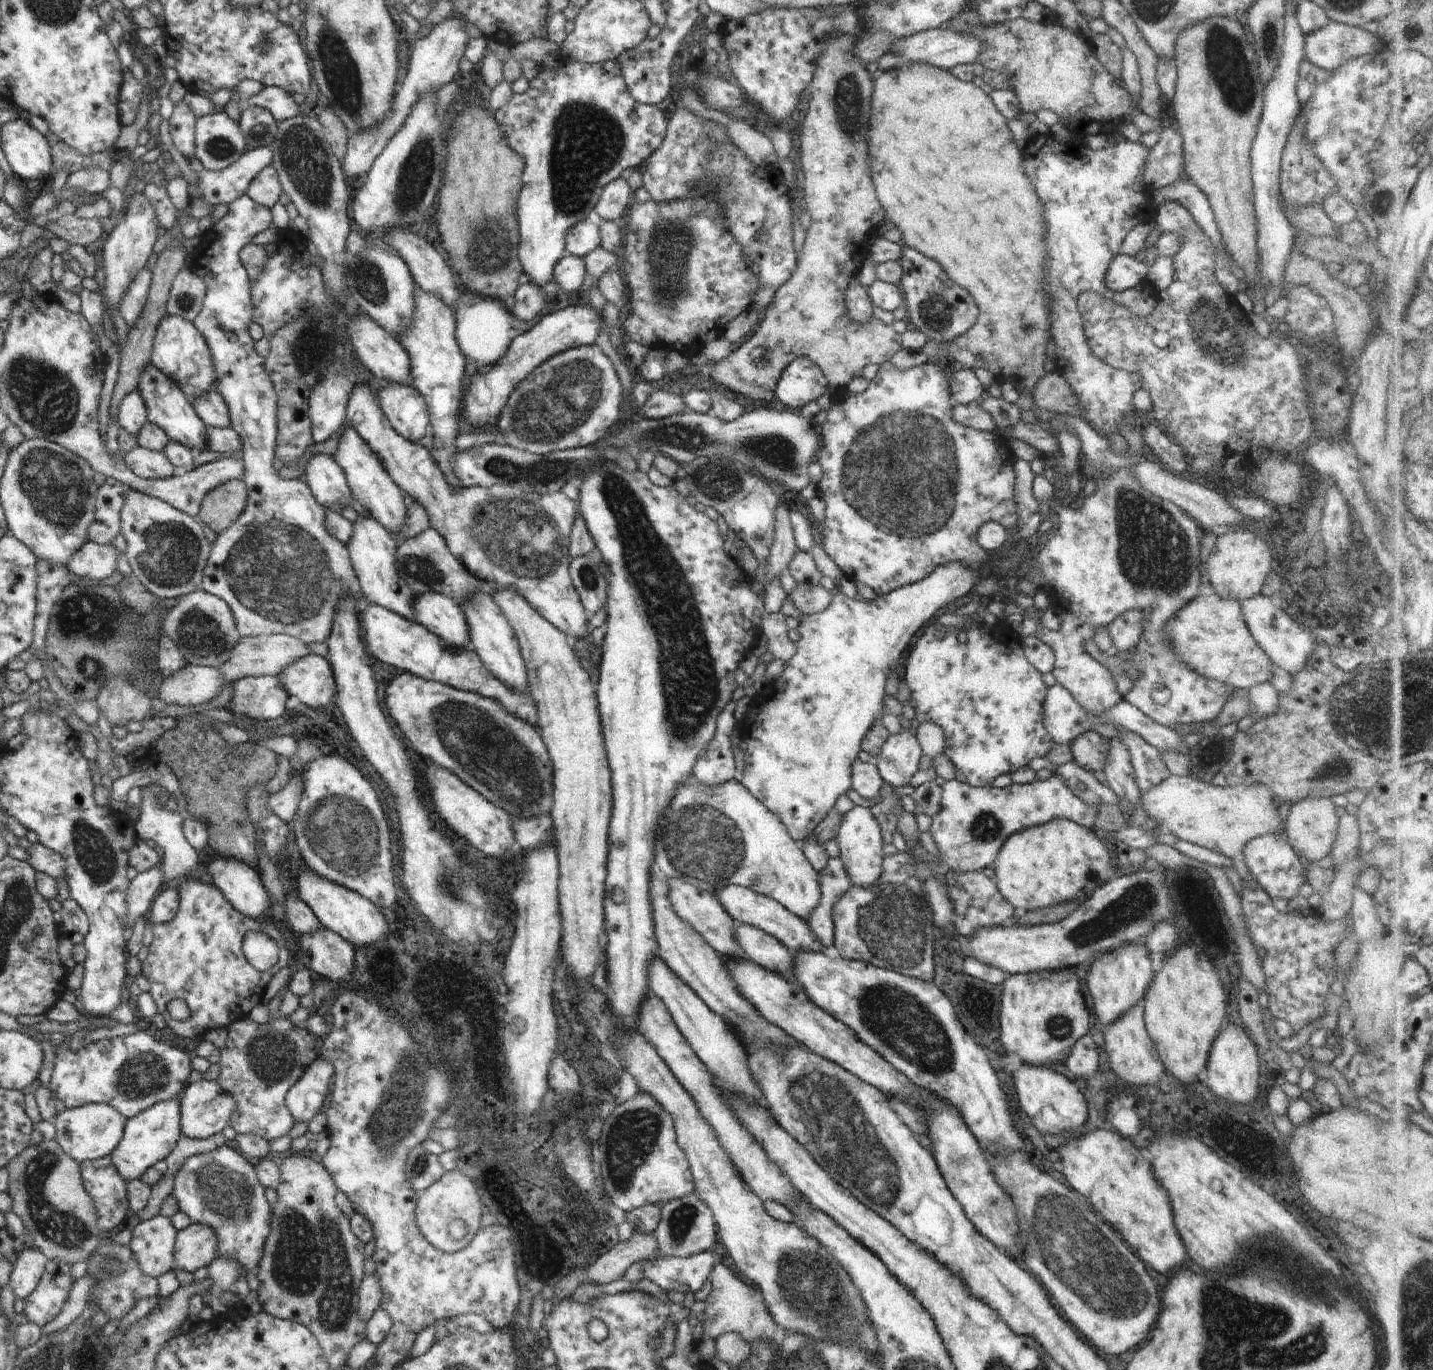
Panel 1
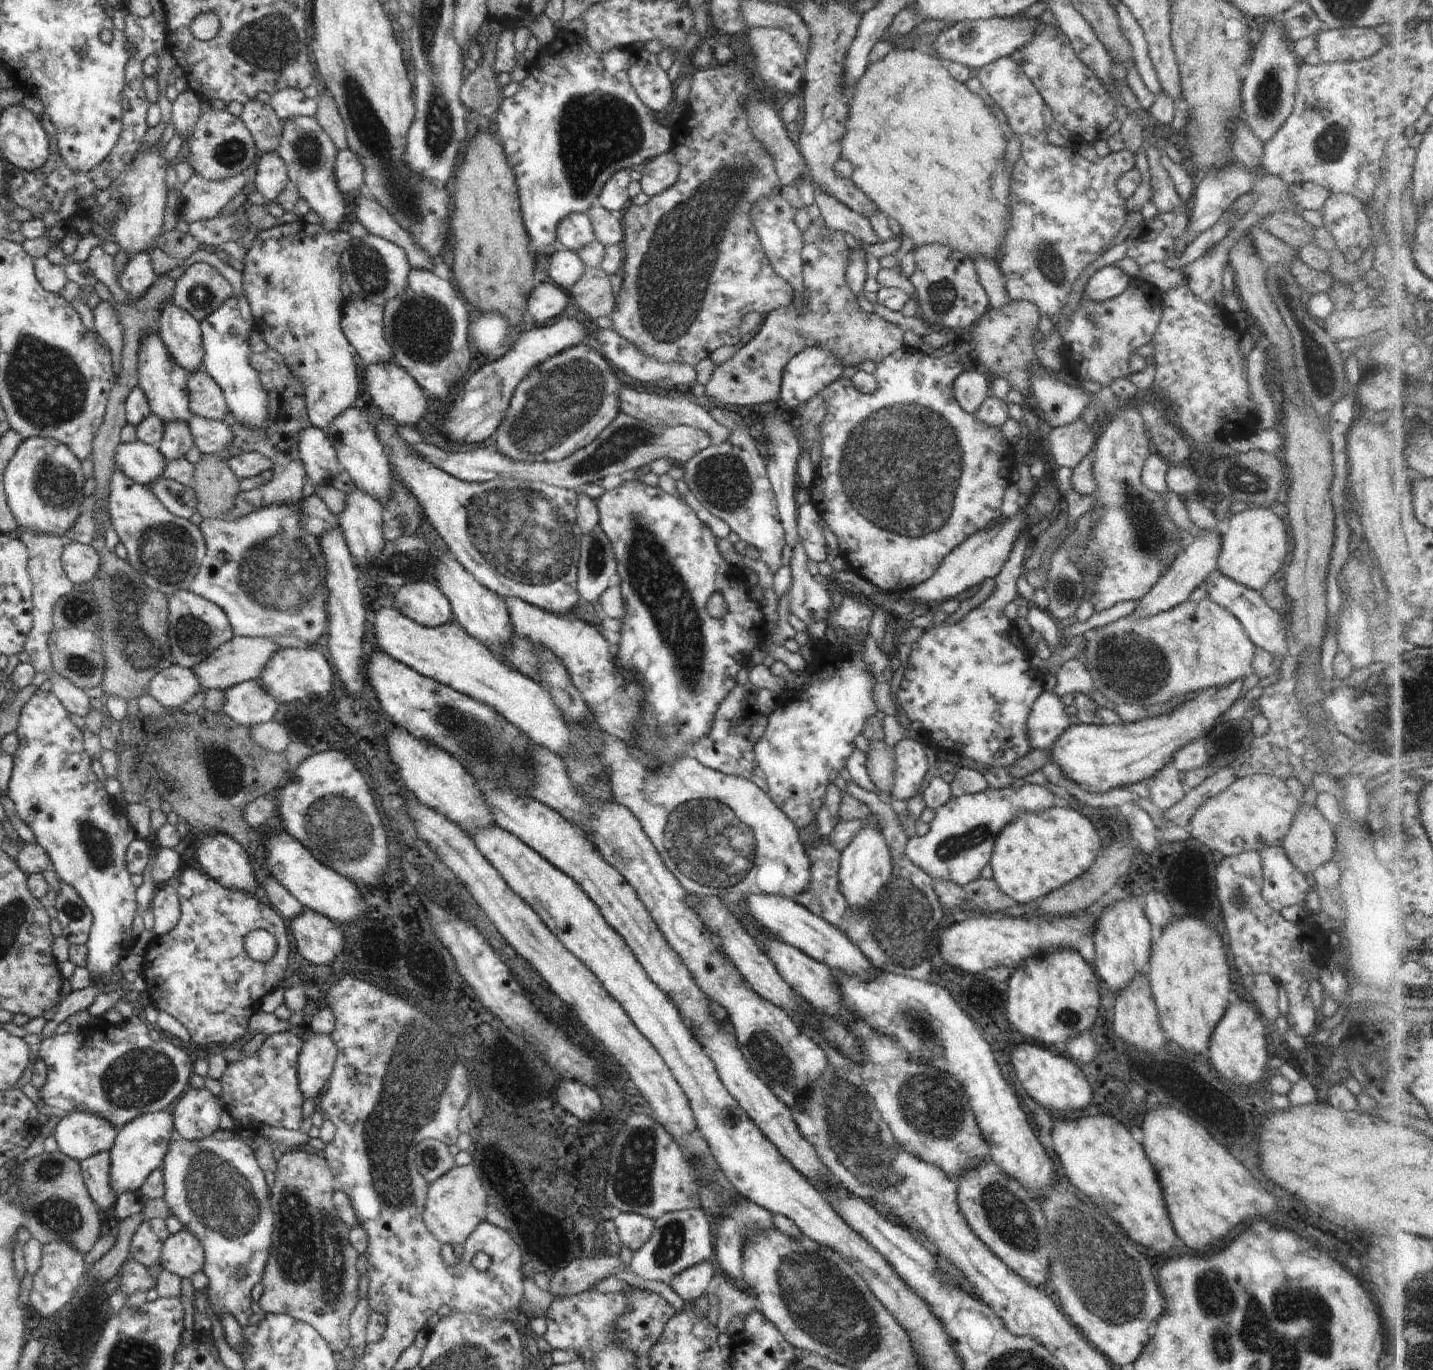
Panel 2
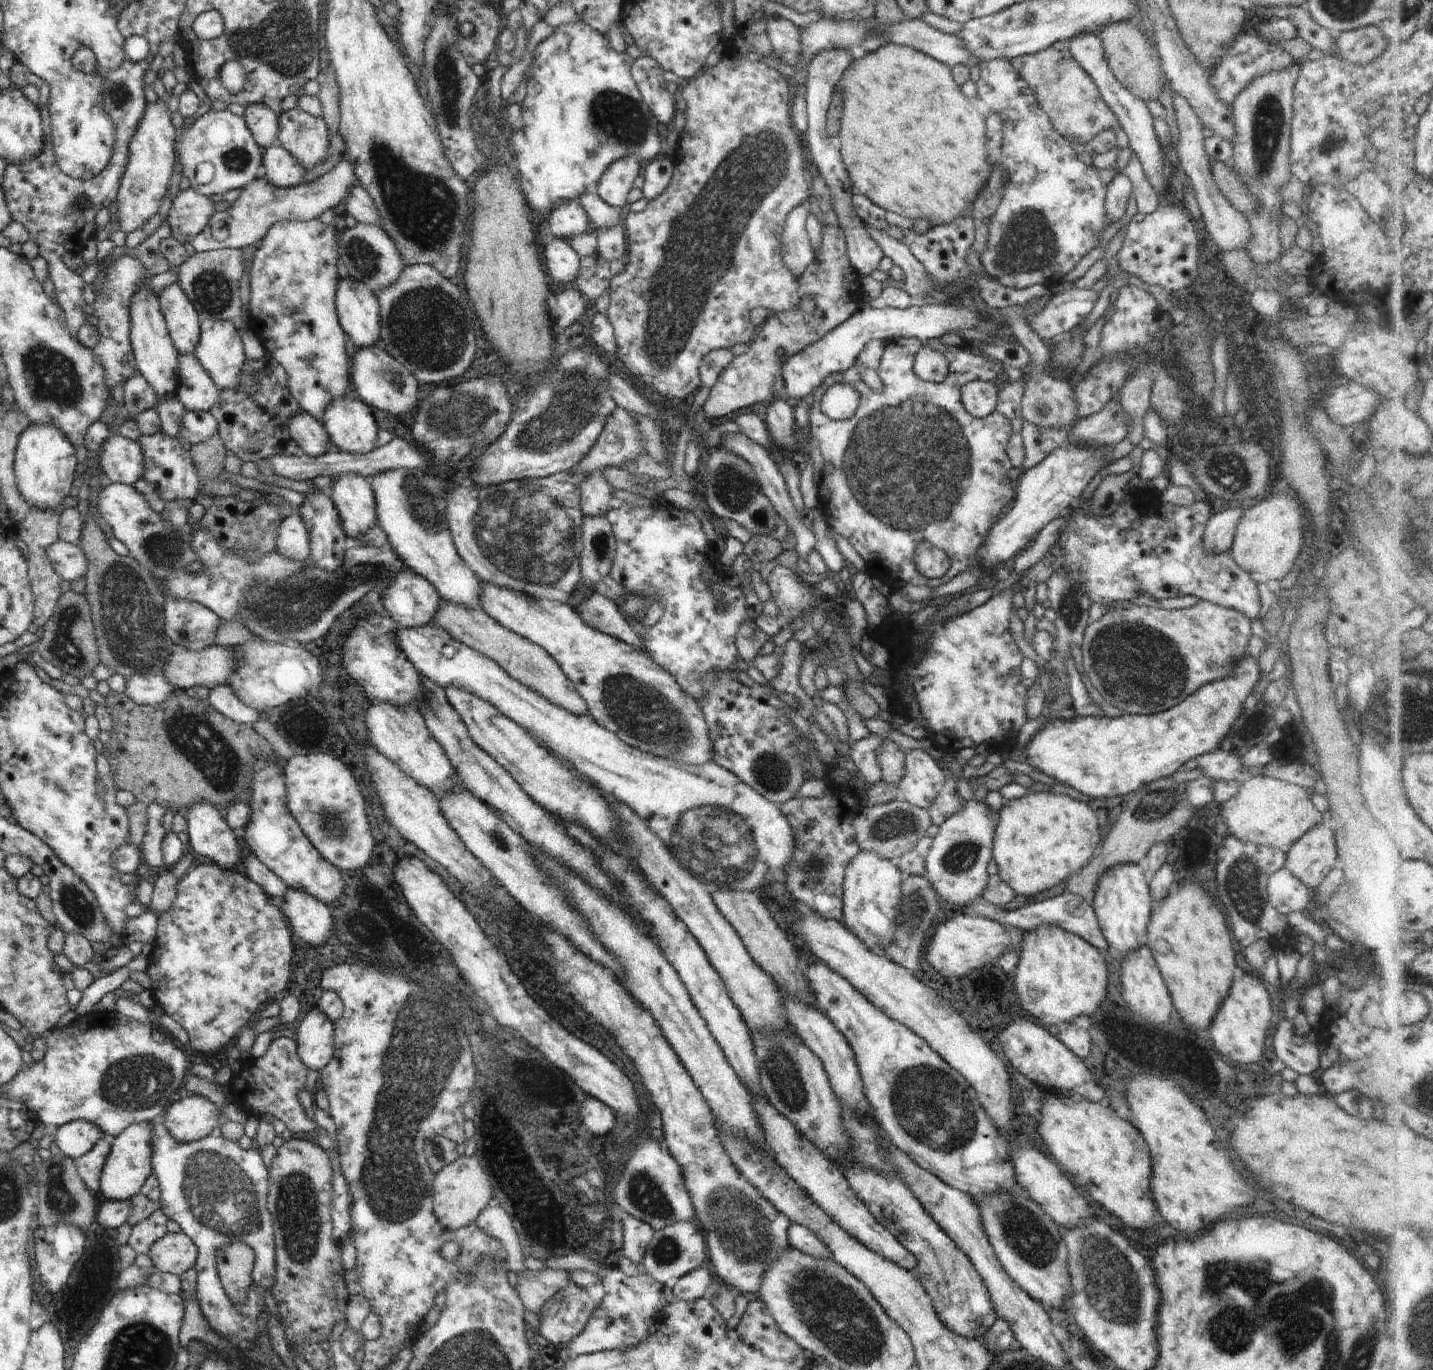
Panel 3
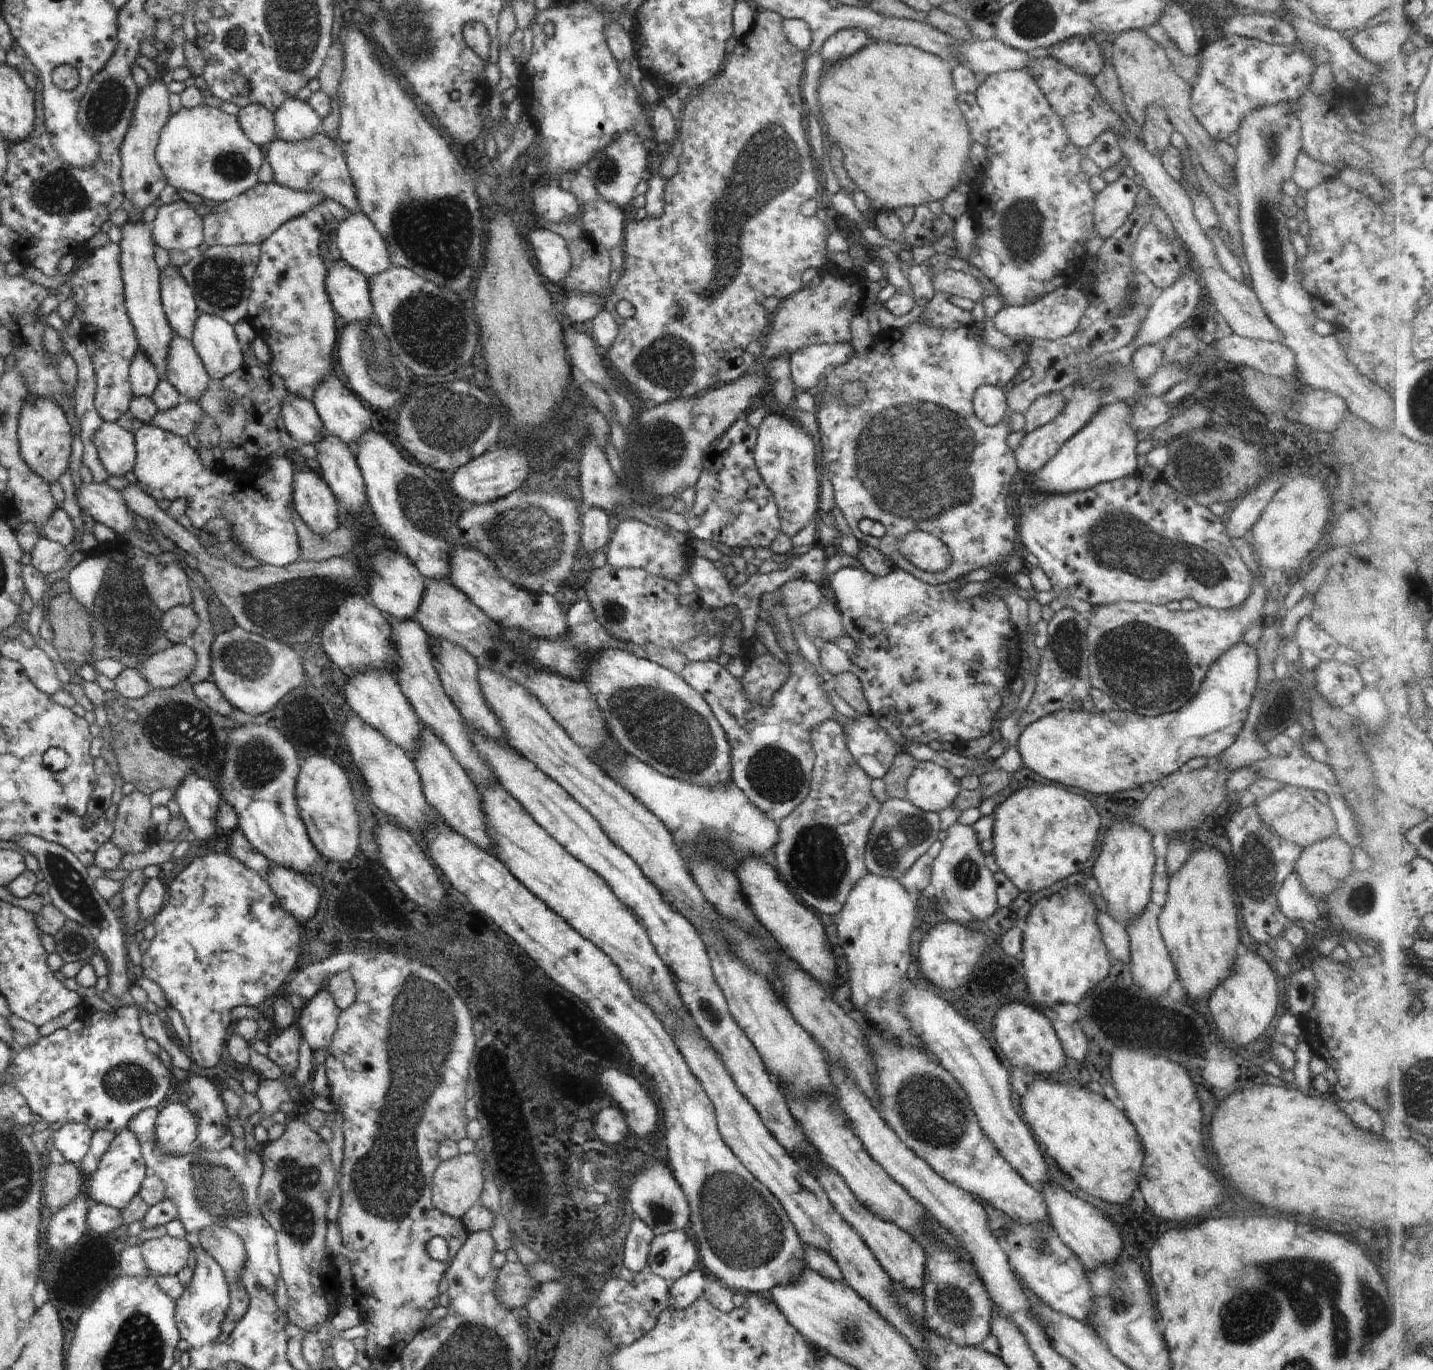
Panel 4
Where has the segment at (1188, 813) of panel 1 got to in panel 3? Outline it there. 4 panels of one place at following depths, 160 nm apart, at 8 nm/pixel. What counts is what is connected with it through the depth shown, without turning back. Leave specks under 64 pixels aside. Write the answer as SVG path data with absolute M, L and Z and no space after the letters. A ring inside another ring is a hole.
M1252 777L1241 783L1241 787L1236 796L1229 801L1220 804L1218 807L1218 818L1223 818L1226 823L1227 832L1239 838L1242 842L1255 845L1268 845L1282 849L1287 853L1288 849L1303 834L1306 834L1312 827L1327 823L1326 815L1323 815L1312 803L1306 793L1306 789L1294 783L1289 783L1272 777Z

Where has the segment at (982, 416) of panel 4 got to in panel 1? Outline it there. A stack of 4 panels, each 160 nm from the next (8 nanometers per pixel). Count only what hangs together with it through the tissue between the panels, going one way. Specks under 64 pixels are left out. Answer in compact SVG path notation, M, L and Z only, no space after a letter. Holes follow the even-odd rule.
M951 364L948 374L949 389L954 403L960 405L978 403L987 395L987 390L982 386L973 369Z

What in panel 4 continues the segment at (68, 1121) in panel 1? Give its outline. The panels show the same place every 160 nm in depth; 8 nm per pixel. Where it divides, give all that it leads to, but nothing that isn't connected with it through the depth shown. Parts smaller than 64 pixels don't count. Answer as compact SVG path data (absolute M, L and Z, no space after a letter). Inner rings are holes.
M66 1123L56 1131L54 1148L62 1154L67 1162L78 1164L88 1154L93 1131L81 1123Z

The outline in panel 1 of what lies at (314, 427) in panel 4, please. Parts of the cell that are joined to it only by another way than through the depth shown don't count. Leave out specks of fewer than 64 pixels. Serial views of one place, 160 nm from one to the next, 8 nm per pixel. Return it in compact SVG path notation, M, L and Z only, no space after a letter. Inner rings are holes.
M316 453L308 458L305 478L314 498L328 510L341 514L342 506L354 502L344 471L327 454Z

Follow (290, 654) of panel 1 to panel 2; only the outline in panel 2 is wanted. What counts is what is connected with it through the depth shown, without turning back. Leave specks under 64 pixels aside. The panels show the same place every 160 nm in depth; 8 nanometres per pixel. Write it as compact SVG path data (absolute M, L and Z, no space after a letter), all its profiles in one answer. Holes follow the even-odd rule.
M232 637L190 670L202 689L216 688L225 691L243 682L258 680L262 667L268 664L270 657L278 649L279 646L269 637Z

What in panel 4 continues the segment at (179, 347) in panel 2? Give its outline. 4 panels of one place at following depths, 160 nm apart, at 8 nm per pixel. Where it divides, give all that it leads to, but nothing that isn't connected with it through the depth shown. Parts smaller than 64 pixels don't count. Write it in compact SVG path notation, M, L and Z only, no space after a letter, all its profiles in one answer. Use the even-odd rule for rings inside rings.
M168 265L161 271L160 291L162 307L174 334L192 342L194 322L200 312L197 310L193 291L182 278L180 270Z

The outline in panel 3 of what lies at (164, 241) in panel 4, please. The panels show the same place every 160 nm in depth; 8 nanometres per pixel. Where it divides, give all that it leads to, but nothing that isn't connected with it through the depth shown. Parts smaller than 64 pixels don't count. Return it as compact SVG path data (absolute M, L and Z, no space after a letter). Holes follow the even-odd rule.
M192 187L178 193L172 201L169 215L165 218L170 234L184 244L202 232L215 213L214 203L207 196L197 193Z

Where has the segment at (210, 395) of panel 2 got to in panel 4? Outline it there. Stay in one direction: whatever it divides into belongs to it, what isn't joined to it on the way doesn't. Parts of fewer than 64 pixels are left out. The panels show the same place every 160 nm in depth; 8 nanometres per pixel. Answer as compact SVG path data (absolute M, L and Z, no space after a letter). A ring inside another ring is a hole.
M176 334L168 348L168 368L164 380L173 385L179 394L186 396L188 401L192 399L195 403L198 402L212 384L205 366L191 342L178 338Z

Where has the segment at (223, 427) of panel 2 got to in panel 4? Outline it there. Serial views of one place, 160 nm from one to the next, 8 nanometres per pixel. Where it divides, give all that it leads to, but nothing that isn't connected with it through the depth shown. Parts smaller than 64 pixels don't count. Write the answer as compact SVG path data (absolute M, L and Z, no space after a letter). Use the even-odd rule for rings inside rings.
M186 401L166 412L156 412L156 416L150 420L150 425L186 439L190 433L194 432L202 416L204 416L204 410L197 403Z

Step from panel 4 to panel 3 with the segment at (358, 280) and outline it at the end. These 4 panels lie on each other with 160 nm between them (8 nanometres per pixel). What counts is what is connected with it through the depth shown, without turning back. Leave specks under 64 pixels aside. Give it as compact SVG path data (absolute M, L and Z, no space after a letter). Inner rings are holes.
M350 276L340 278L335 292L335 305L340 326L356 346L367 347L380 343L378 298L363 282Z

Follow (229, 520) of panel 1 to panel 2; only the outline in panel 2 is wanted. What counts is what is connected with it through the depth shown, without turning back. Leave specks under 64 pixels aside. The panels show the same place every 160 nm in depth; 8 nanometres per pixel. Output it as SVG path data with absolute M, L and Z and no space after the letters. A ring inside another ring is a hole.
M202 455L194 464L191 485L197 496L196 511L203 519L222 519L240 492L238 477L219 455Z

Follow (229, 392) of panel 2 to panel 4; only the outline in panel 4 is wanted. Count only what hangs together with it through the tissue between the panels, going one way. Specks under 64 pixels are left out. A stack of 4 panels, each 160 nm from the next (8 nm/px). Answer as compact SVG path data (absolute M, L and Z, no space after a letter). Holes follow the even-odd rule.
M199 314L191 344L212 381L222 381L245 366L234 328L218 316Z

